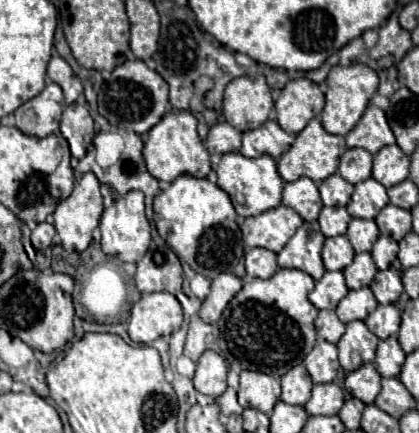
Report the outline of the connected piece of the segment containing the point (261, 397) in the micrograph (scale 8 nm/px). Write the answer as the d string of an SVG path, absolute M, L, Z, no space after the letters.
M240 372L238 402L242 408L254 408L270 414L280 398L280 380L264 372Z

